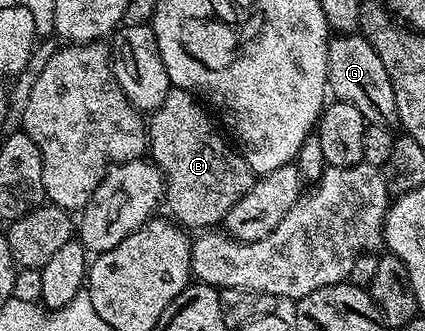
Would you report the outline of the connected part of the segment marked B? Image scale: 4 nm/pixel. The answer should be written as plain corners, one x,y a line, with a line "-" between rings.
170,87
163,102
148,117
147,152
152,163
157,165
161,175
165,177
163,200
166,205
169,203
168,215
186,229
209,230
220,225
224,221
227,210
231,210
231,206
235,206
235,202
239,202
239,198
243,198
243,194
251,190
255,177
245,159
232,147
229,149
225,145
224,138
217,133
218,125
214,117
212,115
209,117
197,105
197,100
198,97
186,89

